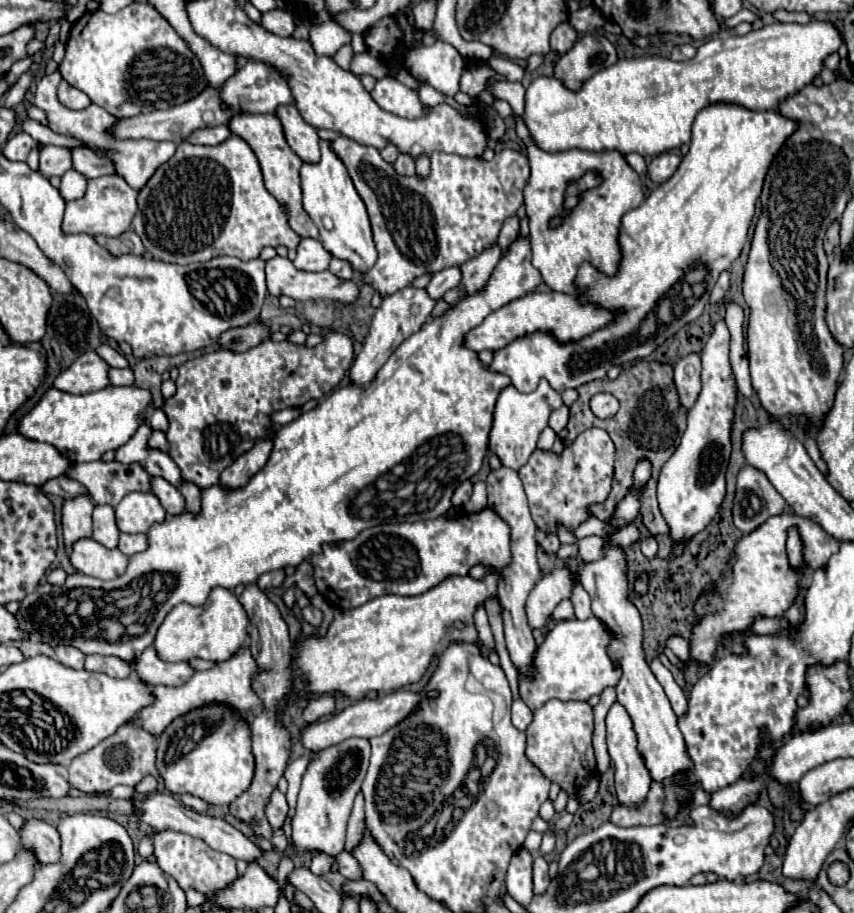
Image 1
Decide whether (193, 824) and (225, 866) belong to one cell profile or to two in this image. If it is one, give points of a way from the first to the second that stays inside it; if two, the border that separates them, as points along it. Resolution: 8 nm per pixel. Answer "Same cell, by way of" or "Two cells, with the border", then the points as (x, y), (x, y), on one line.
Two cells, with the border (148, 829), (170, 829), (194, 835), (204, 840), (210, 848), (229, 854), (237, 861)

